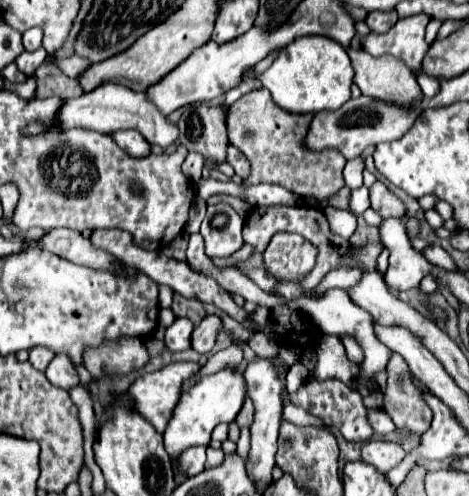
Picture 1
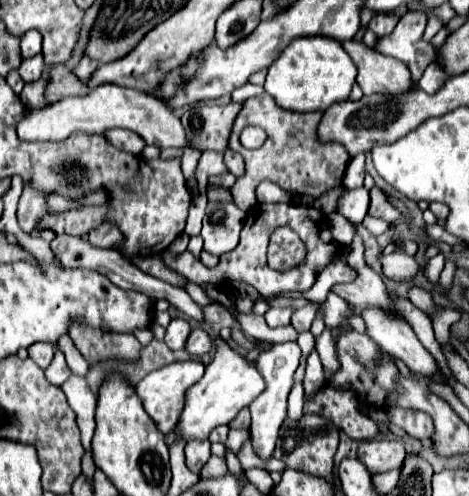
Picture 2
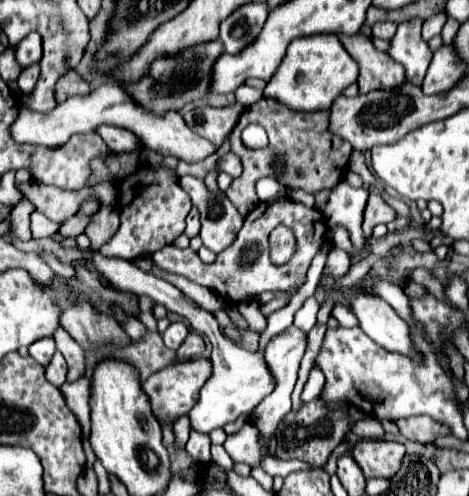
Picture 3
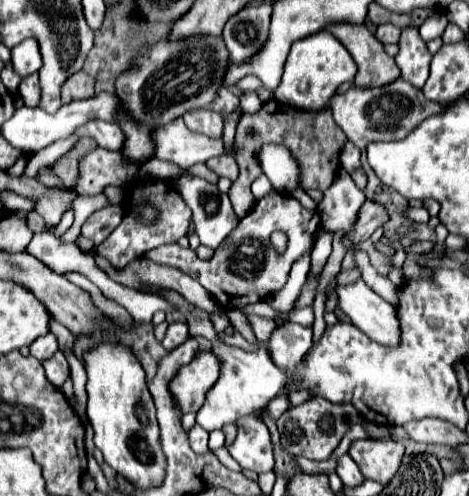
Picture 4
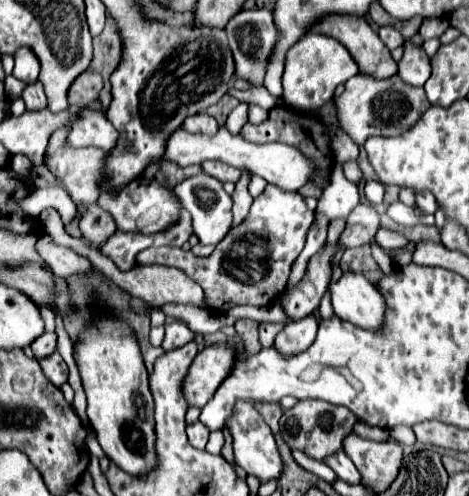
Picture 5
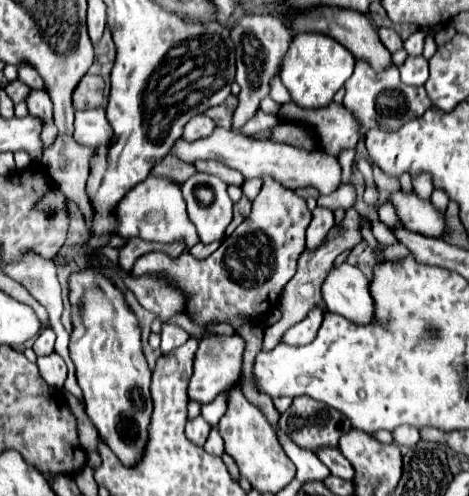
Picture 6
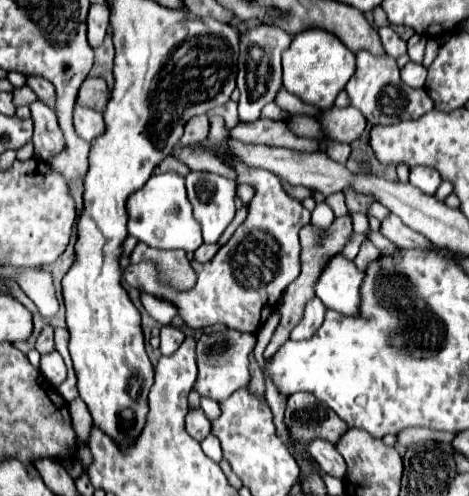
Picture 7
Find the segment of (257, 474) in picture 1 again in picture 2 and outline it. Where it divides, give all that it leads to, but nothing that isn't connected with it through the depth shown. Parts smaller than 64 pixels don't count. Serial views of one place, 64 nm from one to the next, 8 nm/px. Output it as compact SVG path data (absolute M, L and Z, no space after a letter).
M282 342L282 344L272 344L266 352L262 352L256 358L258 370L266 380L266 390L250 404L250 414L252 414L252 426L250 426L250 434L252 434L252 446L254 452L260 458L270 458L278 440L278 430L286 418L288 412L288 394L292 390L294 384L294 372L300 366L302 360L302 350L298 346L298 342Z

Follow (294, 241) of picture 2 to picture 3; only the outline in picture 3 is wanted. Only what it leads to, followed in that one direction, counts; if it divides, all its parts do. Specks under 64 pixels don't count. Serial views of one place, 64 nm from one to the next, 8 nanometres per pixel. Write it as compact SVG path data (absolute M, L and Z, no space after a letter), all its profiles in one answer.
M278 226L270 234L270 254L274 264L284 264L294 252L294 234L288 228Z

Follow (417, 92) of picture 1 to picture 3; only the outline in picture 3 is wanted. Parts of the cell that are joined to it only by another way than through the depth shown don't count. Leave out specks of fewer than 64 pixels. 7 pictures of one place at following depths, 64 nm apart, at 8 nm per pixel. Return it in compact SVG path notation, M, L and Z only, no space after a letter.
M360 32L356 34L338 34L346 52L360 66L358 90L360 94L368 94L372 90L388 90L400 86L406 76L404 68L396 64L388 54L378 52L372 40Z

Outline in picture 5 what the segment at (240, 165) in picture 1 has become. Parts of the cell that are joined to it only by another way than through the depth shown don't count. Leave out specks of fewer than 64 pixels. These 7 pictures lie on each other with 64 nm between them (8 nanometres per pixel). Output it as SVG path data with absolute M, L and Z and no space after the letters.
M208 160L202 164L202 170L222 182L238 182L240 180L240 170L232 168L224 162L216 162L216 160Z

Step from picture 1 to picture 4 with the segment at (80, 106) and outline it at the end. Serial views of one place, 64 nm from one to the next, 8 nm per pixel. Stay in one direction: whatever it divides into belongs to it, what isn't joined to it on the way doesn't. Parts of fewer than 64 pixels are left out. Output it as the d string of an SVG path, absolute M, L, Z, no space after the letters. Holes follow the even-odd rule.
M96 94L88 100L74 100L70 104L64 104L56 114L48 114L42 108L26 108L22 106L20 110L16 110L16 114L2 124L2 136L4 140L8 140L8 144L12 144L14 148L22 150L24 154L36 154L42 148L46 148L48 144L70 136L76 128L92 122L92 120L104 120L104 122L114 122L114 112L118 110L120 100L114 94ZM182 118L166 126L158 126L152 132L152 138L156 144L156 158L172 162L184 170L198 162L206 162L214 156L222 156L222 154L236 156L234 142L226 146L224 140L212 140L204 134L190 132Z

